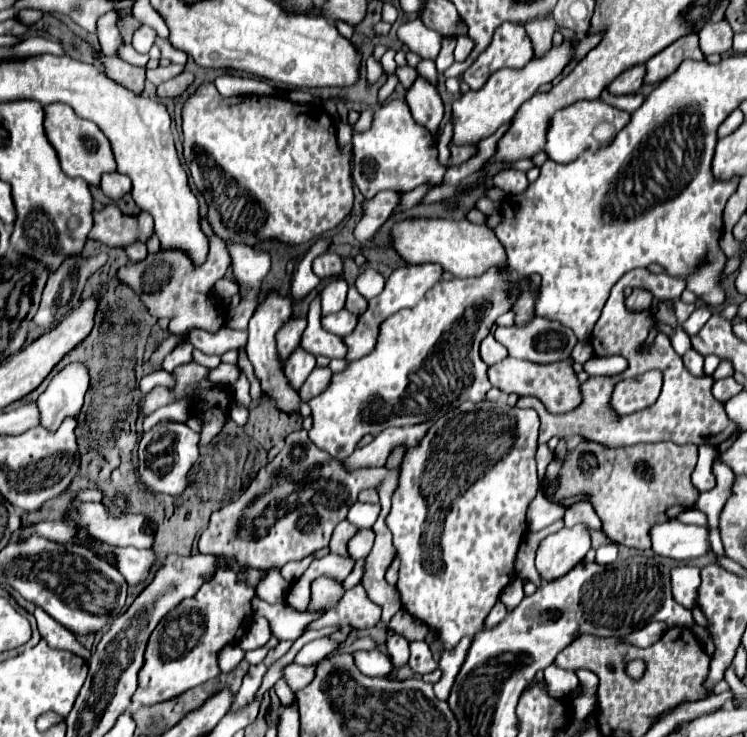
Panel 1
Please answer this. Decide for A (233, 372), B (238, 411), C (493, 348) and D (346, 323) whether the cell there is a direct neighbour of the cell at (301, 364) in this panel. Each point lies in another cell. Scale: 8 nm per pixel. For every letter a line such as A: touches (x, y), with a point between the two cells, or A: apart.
A: apart
B: apart
C: apart
D: apart

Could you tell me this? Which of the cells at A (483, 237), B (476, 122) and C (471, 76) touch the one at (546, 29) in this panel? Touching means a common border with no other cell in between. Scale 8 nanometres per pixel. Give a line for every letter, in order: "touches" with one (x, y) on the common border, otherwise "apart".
A: apart
B: touches (545, 54)
C: touches (529, 40)

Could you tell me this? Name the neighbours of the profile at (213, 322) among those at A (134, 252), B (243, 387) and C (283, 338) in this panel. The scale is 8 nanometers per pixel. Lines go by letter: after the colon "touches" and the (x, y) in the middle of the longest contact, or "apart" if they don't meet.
A: touches (139, 261)
B: apart
C: apart

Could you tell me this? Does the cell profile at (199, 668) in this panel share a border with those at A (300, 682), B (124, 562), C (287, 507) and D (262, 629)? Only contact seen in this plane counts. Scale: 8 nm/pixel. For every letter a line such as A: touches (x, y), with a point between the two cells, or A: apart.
A: apart
B: apart
C: touches (231, 559)
D: touches (247, 629)

